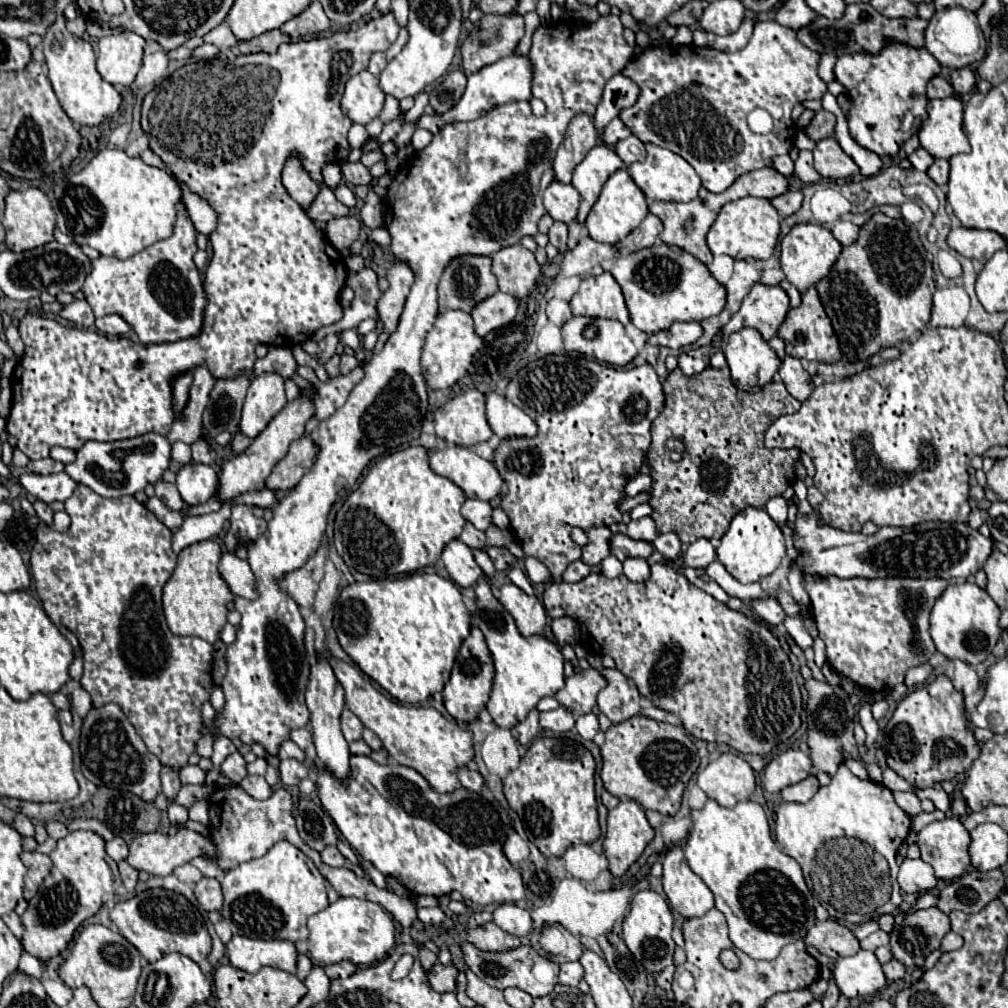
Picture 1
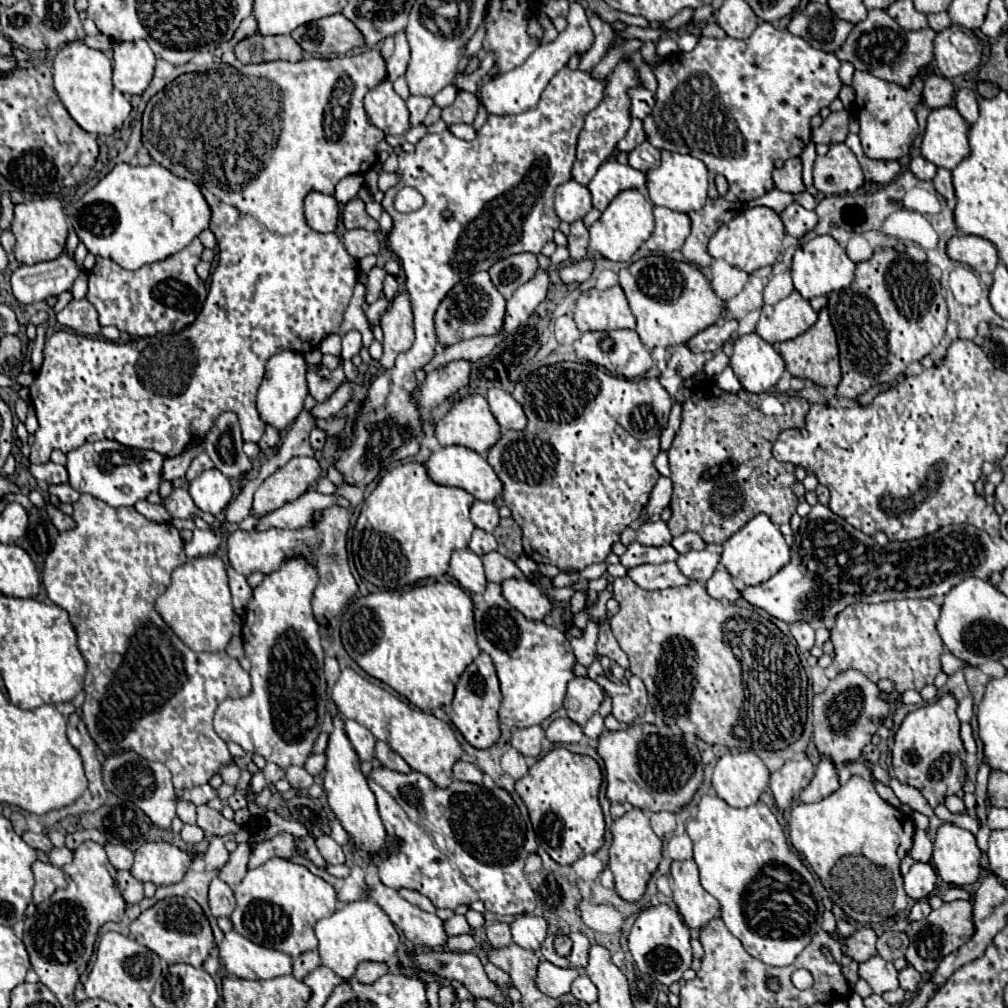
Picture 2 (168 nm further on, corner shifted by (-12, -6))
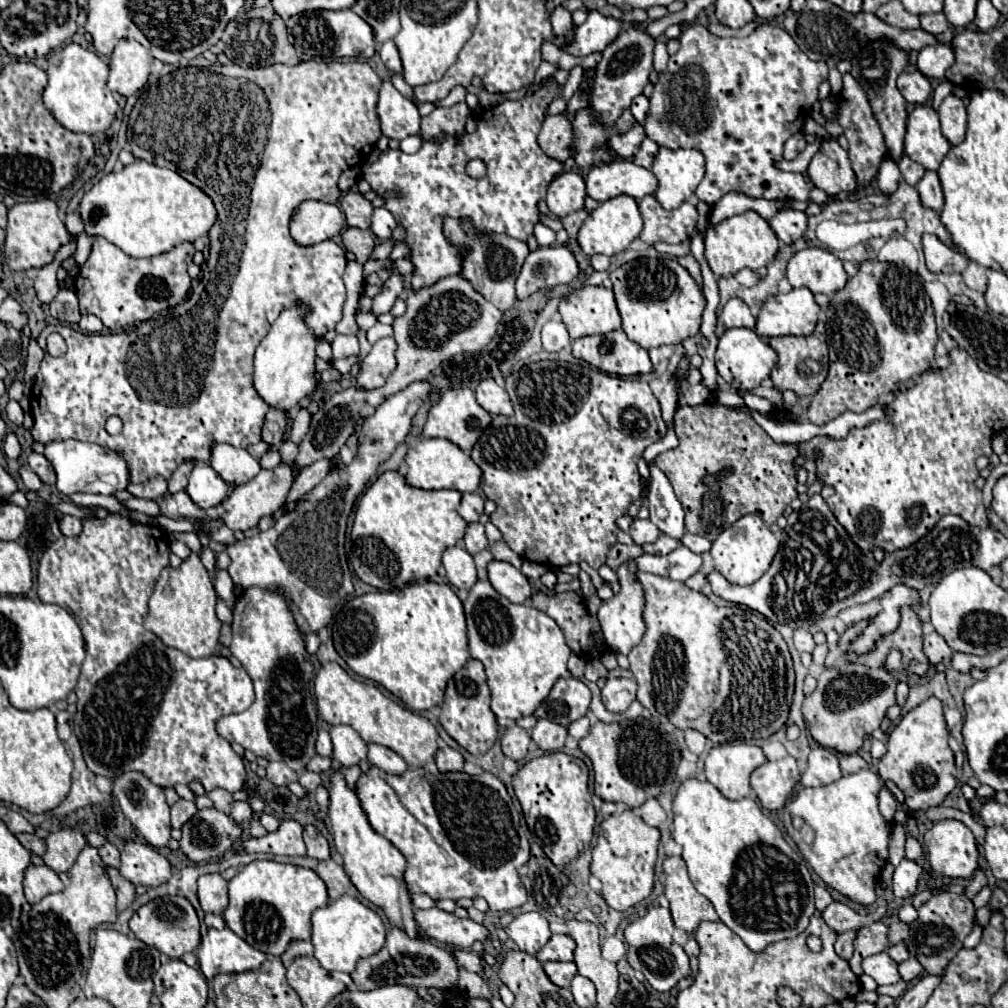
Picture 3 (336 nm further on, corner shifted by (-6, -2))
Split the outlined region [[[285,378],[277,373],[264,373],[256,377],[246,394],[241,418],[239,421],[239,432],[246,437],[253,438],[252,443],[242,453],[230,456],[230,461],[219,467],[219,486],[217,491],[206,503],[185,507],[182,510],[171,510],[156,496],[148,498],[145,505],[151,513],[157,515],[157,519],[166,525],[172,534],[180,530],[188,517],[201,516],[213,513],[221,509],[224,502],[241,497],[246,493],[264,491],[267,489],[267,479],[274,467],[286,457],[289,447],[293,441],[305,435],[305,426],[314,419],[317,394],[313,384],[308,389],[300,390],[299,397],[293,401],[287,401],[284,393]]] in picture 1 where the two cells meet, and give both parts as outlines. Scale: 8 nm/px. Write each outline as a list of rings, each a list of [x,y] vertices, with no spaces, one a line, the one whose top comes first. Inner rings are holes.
[[[274,372],[264,373],[252,381],[244,400],[239,432],[255,438],[267,427],[286,405],[284,381],[285,378]]]
[[[310,383],[308,389],[300,390],[299,397],[293,401],[287,401],[280,412],[270,420],[267,427],[264,428],[258,436],[253,438],[252,443],[242,453],[230,456],[230,461],[222,465],[222,471],[219,467],[219,486],[217,491],[206,503],[185,507],[182,510],[171,510],[156,496],[148,498],[145,505],[151,513],[157,515],[157,519],[166,525],[172,534],[180,530],[184,521],[188,517],[201,516],[213,513],[221,509],[224,502],[241,497],[246,493],[255,493],[255,491],[264,491],[267,489],[267,479],[274,467],[286,457],[289,447],[293,441],[305,435],[305,426],[309,425],[314,419],[317,405],[317,394],[313,384]]]

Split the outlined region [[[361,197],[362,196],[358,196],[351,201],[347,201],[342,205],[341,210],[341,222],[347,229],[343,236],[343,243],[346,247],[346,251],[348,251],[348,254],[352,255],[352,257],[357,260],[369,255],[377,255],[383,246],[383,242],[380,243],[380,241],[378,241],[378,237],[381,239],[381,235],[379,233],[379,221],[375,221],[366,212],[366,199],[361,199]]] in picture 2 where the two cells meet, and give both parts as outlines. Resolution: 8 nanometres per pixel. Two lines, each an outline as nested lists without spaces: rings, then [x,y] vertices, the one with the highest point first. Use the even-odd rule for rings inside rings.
[[[358,196],[342,205],[341,222],[347,230],[366,229],[366,231],[379,233],[379,221],[375,221],[366,212],[366,199]]]
[[[351,229],[345,232],[344,246],[354,259],[359,260],[369,255],[377,255],[383,246],[383,242],[378,241],[378,237],[381,239],[380,233],[366,231],[366,229]]]

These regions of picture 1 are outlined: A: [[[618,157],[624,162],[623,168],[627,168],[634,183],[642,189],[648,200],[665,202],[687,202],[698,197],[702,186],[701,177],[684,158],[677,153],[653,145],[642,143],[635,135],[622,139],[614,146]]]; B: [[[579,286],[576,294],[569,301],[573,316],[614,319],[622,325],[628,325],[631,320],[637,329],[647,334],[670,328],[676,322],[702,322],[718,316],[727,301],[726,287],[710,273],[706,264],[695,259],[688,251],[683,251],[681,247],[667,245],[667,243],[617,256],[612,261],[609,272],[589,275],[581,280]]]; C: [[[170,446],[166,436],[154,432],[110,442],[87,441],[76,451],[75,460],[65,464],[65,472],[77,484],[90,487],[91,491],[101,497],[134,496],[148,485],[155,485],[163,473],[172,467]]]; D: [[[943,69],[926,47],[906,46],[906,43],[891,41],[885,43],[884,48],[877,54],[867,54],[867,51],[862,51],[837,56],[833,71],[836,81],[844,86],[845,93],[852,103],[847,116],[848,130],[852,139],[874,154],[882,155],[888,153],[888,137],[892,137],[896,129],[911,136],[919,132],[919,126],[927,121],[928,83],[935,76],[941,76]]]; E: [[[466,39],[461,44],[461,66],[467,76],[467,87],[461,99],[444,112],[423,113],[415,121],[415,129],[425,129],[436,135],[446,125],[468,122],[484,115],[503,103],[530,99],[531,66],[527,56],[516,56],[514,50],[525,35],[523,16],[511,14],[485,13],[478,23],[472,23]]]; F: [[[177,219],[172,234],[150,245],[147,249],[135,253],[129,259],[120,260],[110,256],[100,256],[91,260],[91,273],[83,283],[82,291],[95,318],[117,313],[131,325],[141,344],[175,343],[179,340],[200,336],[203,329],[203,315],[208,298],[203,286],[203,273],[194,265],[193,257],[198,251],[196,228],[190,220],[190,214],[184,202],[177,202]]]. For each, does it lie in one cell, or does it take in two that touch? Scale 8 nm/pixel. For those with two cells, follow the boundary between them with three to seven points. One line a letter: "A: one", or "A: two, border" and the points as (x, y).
A: two, border (645, 144), (644, 158), (635, 160), (627, 168)
B: two, border (609, 271), (621, 289), (631, 319)
C: one
D: one
E: two, border (513, 54), (486, 64), (467, 76)
F: one

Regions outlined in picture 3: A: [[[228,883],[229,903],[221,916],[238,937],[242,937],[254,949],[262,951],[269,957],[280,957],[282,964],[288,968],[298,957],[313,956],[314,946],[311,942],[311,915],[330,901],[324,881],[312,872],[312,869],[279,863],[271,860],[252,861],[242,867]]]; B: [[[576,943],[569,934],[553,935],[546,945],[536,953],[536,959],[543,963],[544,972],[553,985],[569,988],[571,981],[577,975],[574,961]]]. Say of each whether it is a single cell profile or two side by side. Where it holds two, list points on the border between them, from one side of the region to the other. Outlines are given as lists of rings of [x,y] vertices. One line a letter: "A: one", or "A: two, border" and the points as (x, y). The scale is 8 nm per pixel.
A: two, border (310, 940), (294, 940), (281, 953), (281, 956)
B: two, border (572, 962), (546, 960), (543, 964)

